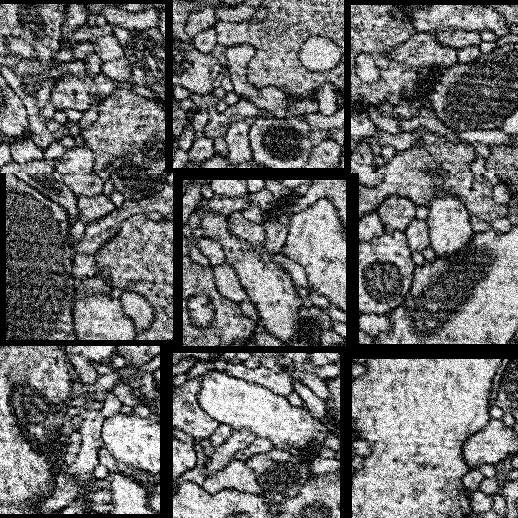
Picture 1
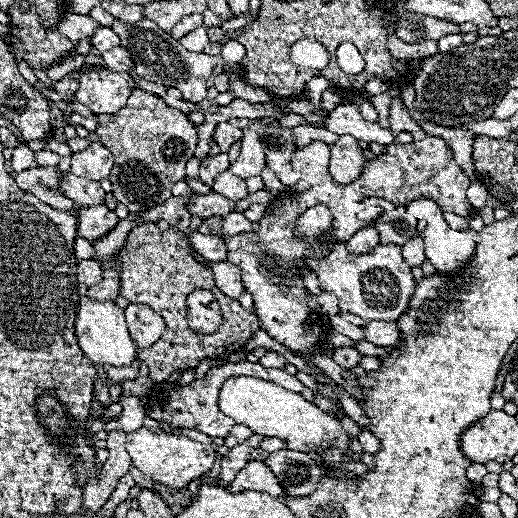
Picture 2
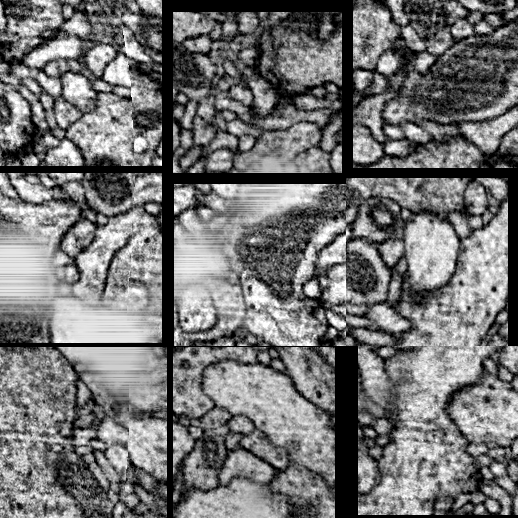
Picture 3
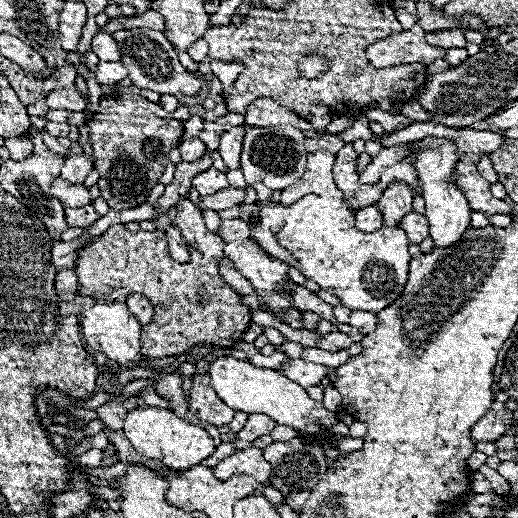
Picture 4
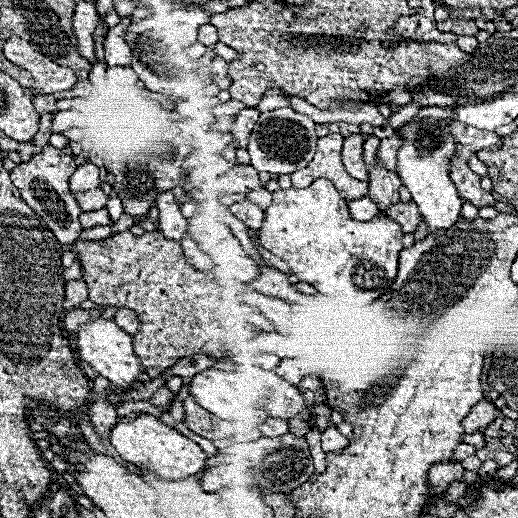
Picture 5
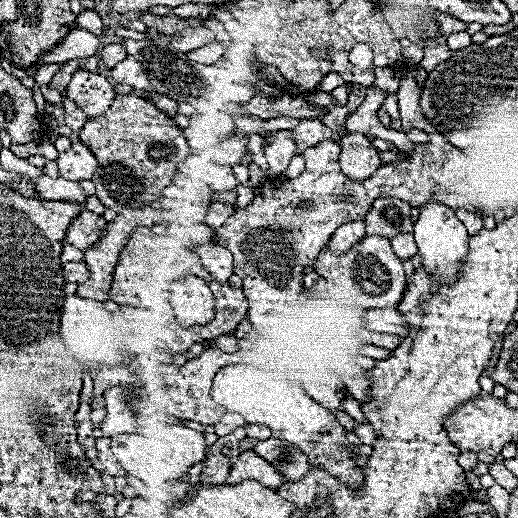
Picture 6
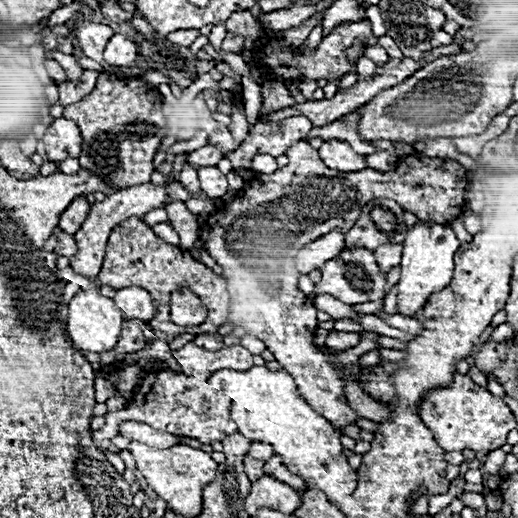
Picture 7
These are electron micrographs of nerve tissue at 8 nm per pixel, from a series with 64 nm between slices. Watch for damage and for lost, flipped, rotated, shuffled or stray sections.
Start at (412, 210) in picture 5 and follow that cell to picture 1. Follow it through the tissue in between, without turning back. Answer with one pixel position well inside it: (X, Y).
(418, 234)

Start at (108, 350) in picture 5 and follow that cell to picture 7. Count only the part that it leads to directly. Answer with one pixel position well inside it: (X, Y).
(94, 323)

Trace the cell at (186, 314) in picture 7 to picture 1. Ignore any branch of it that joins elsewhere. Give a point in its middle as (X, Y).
(202, 308)

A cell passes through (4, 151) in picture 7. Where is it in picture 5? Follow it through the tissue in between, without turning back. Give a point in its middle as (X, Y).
(91, 201)

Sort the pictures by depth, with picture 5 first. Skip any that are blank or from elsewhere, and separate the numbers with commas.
5, 4, 1, 2, 6, 3, 7

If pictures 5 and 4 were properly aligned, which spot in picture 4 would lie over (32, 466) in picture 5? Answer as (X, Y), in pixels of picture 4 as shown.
(41, 451)

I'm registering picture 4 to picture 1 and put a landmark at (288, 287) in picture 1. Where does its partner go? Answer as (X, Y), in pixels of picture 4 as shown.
(288, 276)

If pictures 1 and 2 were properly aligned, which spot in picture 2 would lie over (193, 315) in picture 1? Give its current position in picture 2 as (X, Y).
(194, 314)

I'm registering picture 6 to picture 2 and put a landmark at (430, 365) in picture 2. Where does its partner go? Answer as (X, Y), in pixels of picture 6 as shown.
(421, 352)

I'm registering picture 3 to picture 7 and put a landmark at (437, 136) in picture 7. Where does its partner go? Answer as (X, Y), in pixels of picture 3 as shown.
(456, 126)

